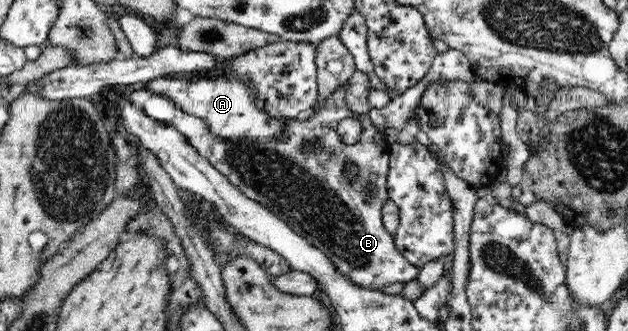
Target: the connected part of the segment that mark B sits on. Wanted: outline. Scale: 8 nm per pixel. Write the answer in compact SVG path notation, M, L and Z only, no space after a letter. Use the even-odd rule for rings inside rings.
M348 83L340 84L336 86L330 94L327 95L326 101L322 101L322 105L314 111L314 113L305 120L290 119L288 120L288 125L286 129L283 130L283 133L276 138L268 138L266 143L256 143L255 141L236 141L234 142L232 138L222 138L218 137L217 134L214 134L212 130L209 129L208 121L205 118L198 117L196 114L186 113L185 110L182 110L180 106L176 106L175 103L169 99L169 97L164 97L156 95L154 92L146 91L146 89L140 89L134 87L129 90L129 94L125 95L127 103L134 104L134 107L140 107L142 111L148 117L154 117L154 119L162 122L166 126L175 127L182 135L186 136L186 139L189 141L190 145L193 145L196 148L196 151L202 156L205 157L217 170L219 173L222 173L222 176L228 178L230 184L234 185L241 193L248 196L249 199L254 199L258 201L261 205L264 205L267 209L270 209L271 213L274 213L274 216L278 217L281 221L288 224L298 235L304 237L308 240L310 245L314 245L314 248L320 249L328 258L336 270L342 272L343 276L346 276L350 283L354 283L356 286L364 287L370 289L370 291L381 291L383 287L390 285L391 283L406 283L418 275L418 272L421 271L421 268L413 265L412 262L409 262L400 250L397 249L394 244L394 237L384 228L382 221L382 207L390 201L389 187L388 187L388 175L389 175L389 155L390 155L390 146L391 143L386 140L384 132L379 130L377 126L373 124L371 118L368 115L359 115L354 111L350 111L347 101L345 100L345 93L348 91ZM346 117L354 117L359 119L362 122L362 132L360 135L360 140L353 144L347 145L342 142L340 136L336 132L336 127L342 119ZM354 164L358 168L359 173L357 177L353 179L352 182L348 182L346 176L344 176L344 170L346 166ZM369 192L374 194L374 197L366 199L365 195L368 195Z

